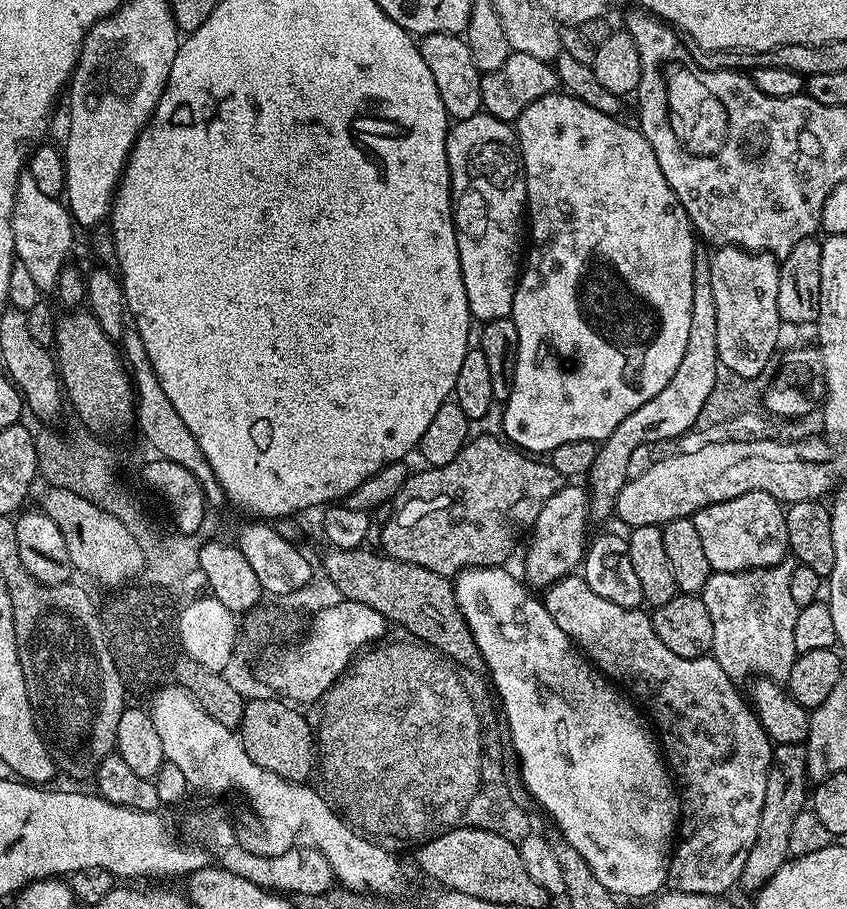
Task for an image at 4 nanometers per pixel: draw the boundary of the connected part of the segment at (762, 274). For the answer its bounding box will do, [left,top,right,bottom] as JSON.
[708,246,782,381]

